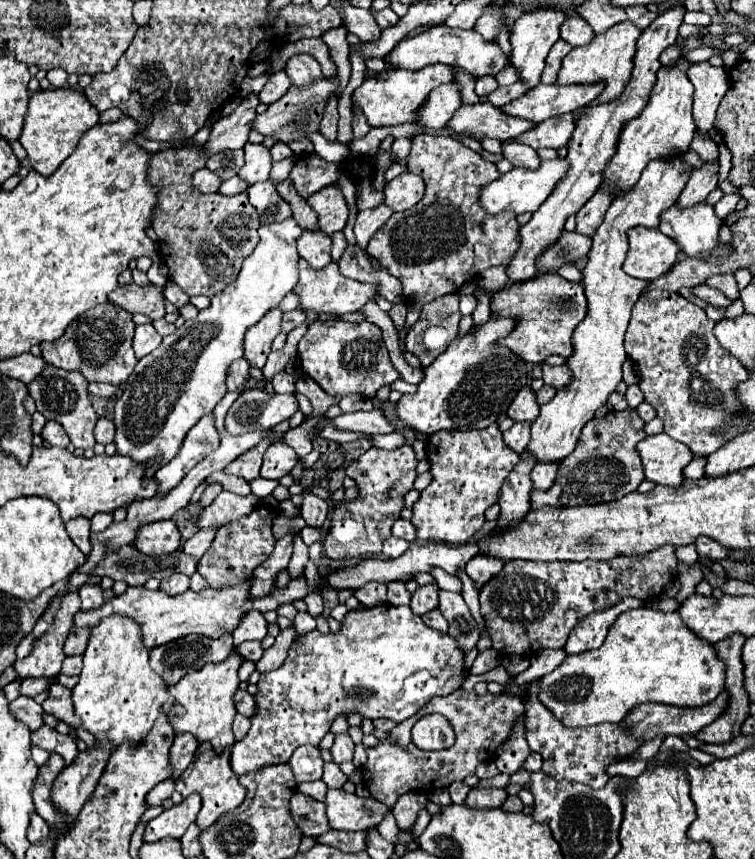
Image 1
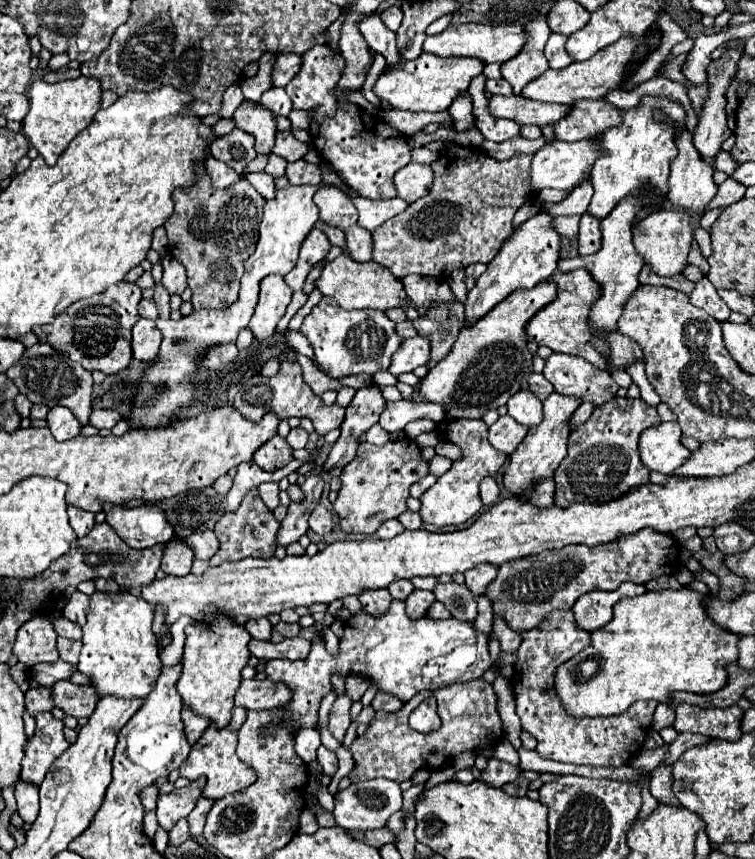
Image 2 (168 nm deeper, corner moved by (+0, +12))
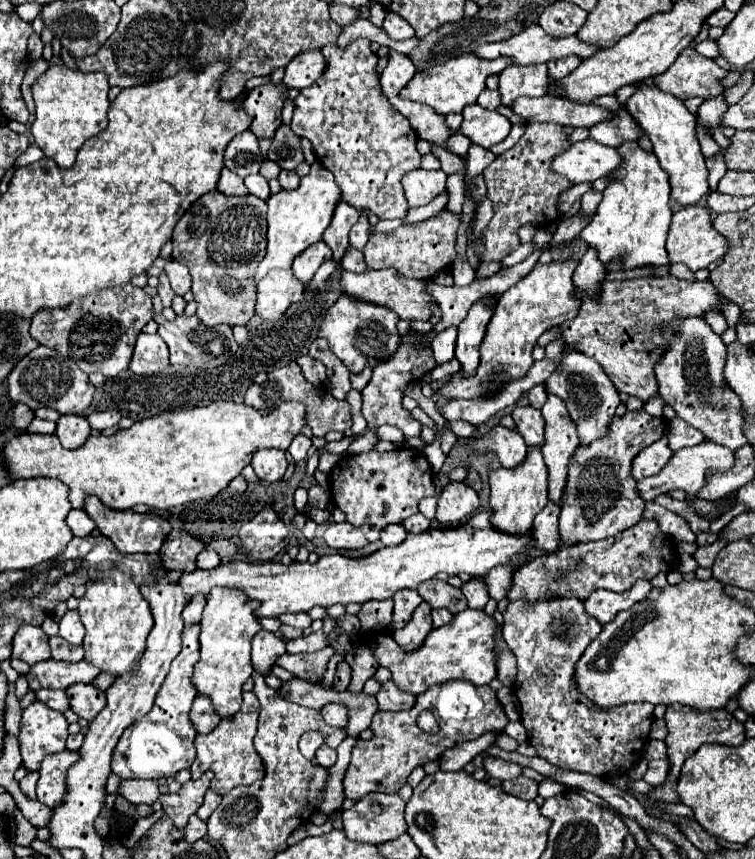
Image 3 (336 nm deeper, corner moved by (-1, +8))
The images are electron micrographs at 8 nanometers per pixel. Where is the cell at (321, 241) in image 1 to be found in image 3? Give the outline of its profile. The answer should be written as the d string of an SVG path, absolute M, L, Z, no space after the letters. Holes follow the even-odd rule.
M319 241L317 245L311 245L303 253L299 253L299 257L293 261L293 273L299 281L307 285L321 267L321 263L327 259L331 259L331 249L323 241Z

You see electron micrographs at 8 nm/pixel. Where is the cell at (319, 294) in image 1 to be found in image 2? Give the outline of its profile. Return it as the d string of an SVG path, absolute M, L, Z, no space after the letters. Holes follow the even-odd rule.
M340 255L334 261L324 261L322 263L322 273L316 279L316 289L330 299L336 299L342 309L390 309L390 307L400 307L402 301L408 301L402 281L392 277L384 265L376 265L374 261L368 263L358 263L350 259L348 255Z

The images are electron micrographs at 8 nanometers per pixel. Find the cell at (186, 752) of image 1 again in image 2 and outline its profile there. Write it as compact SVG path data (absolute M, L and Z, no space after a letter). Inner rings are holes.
M190 707L182 709L182 723L184 723L184 733L186 733L186 739L190 745L194 745L200 739L200 735L204 733L204 729L210 725L208 719L194 715L190 711Z

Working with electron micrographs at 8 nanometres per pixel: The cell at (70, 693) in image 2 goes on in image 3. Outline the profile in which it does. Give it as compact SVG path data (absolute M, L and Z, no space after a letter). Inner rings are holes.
M71 685L67 689L67 695L71 701L71 709L89 723L105 707L105 693L99 691L95 685Z

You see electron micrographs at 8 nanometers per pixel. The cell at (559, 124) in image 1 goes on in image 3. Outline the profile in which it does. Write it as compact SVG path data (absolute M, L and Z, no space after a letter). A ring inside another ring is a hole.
M621 107L613 119L593 125L589 131L591 139L609 147L619 147L625 141L637 141L643 135L643 131L637 127L637 123L633 121L625 107Z

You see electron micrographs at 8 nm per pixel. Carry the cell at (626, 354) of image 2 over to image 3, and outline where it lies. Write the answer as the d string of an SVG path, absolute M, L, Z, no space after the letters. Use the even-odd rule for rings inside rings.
M671 275L641 277L633 281L603 281L601 295L597 299L589 299L581 289L577 289L577 293L583 297L583 305L575 319L569 319L561 325L563 337L567 339L567 343L575 343L579 353L585 353L587 357L593 357L595 361L599 361L607 371L609 379L615 383L617 391L635 395L643 403L659 395L653 367L661 359L661 355L669 349L669 341L663 337L663 327L673 319L705 317L707 311L721 311L723 299L725 299L711 281L683 281Z

